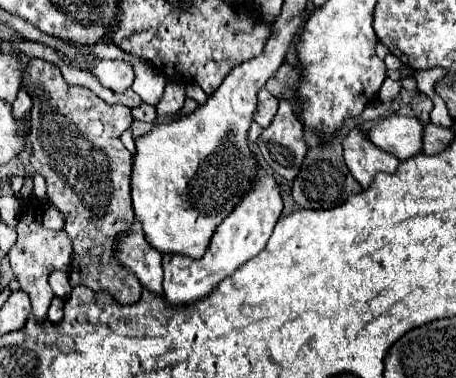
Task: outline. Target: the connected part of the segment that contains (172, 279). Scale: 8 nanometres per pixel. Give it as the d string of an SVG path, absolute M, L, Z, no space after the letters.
M259 167L255 177L251 179L249 191L233 207L233 211L219 223L201 259L191 259L177 253L163 255L165 299L171 305L187 305L209 295L209 291L213 291L221 279L225 279L227 275L233 275L233 271L237 271L245 261L253 259L265 247L277 219L281 217L281 211L283 211L283 201L279 195L279 185L269 173L265 173Z

